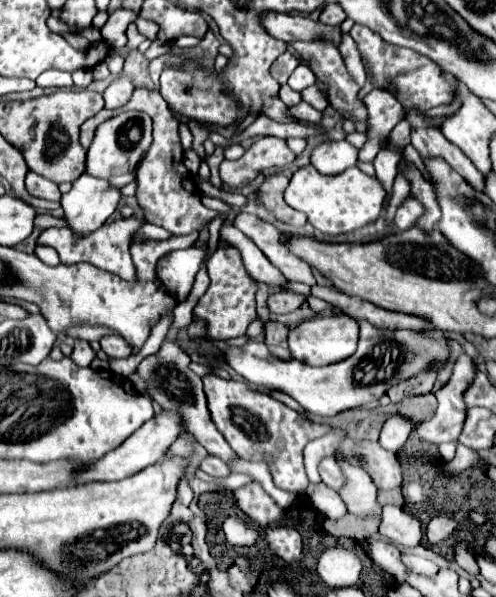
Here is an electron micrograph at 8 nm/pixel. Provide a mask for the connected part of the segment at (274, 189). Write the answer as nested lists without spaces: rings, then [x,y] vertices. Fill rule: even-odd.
[[[282,173],[268,177],[258,189],[258,201],[274,215],[276,221],[302,227],[306,223],[306,217],[302,213],[296,213],[294,209],[288,209],[288,205],[284,205],[282,195],[284,195],[286,185],[288,185],[288,177]]]

